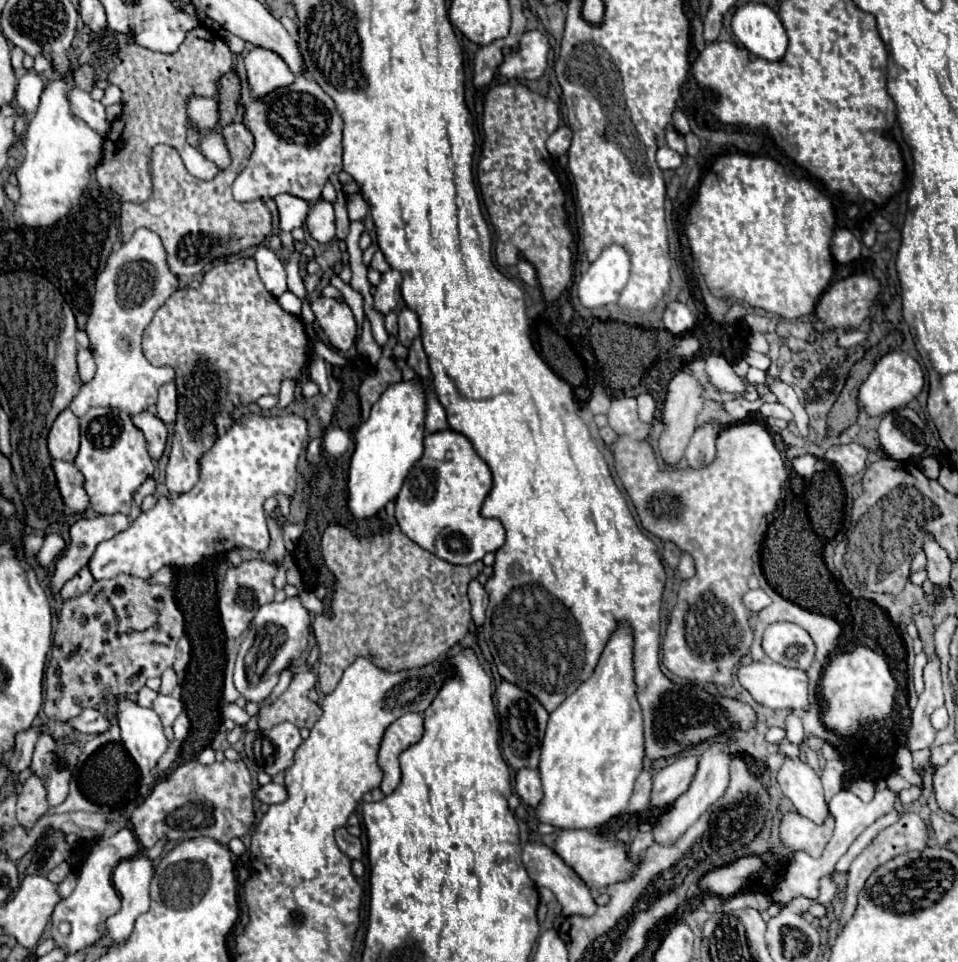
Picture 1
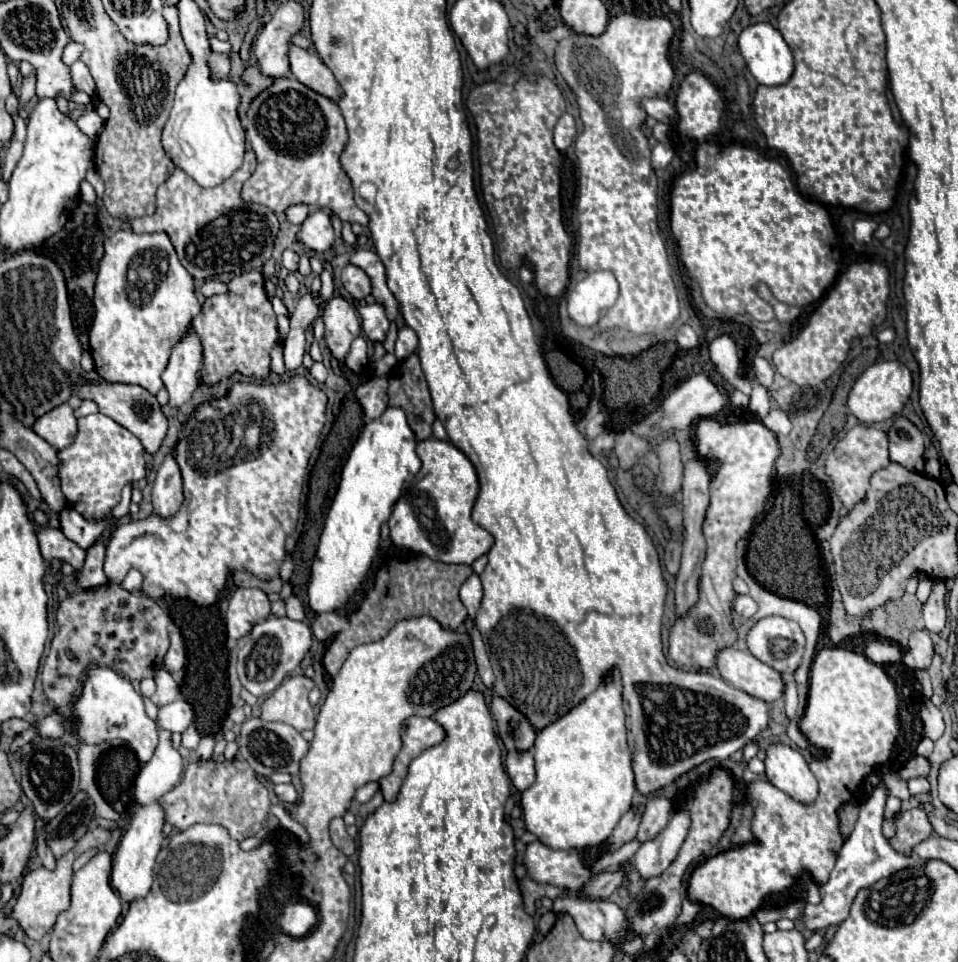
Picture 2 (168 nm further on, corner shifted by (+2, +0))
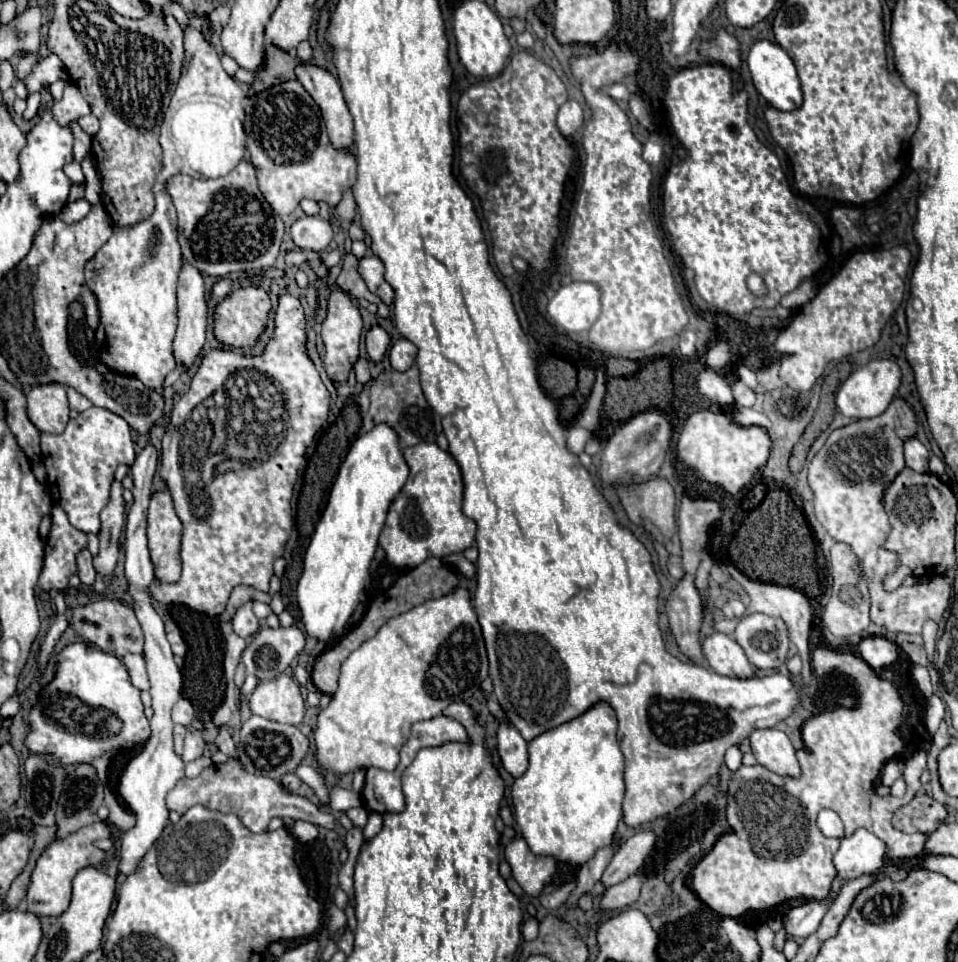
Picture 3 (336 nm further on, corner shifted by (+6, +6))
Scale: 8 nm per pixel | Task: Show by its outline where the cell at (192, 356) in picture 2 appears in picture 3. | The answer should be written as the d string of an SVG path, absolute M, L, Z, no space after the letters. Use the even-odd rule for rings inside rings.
M183 260L177 288L179 306L179 328L175 336L175 360L185 368L191 368L205 344L207 330L207 302L205 302L205 280L203 274Z

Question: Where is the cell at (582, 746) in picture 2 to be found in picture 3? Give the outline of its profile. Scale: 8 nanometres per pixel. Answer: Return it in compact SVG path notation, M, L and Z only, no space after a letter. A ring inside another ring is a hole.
M601 702L581 714L579 718L565 722L529 742L529 768L513 784L513 809L515 829L527 842L529 850L537 856L553 856L559 862L583 866L601 846L613 840L617 824L621 820L621 802L625 794L623 784L623 754L617 742L617 718L609 704Z

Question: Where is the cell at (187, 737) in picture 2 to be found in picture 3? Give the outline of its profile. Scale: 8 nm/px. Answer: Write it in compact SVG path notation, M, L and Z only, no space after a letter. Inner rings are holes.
M193 720L193 722L187 726L185 750L183 750L183 756L181 756L185 762L191 762L191 760L195 760L195 758L199 758L199 756L203 754L205 742L203 742L201 730L203 730L203 724L201 724L199 720Z

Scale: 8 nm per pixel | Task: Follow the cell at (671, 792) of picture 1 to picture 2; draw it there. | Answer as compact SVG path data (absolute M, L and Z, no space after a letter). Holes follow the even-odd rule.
M659 792L651 794L647 798L647 806L645 806L645 814L643 814L637 838L645 842L655 834L659 834L667 826L671 810L673 810L673 802L667 794L659 794Z

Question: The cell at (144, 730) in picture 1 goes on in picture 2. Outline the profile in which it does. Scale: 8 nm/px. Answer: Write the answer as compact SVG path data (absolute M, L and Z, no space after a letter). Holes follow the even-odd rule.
M99 666L89 670L81 698L73 706L73 714L79 720L77 726L79 740L87 744L99 744L103 740L121 738L133 746L133 752L137 754L141 764L147 764L153 758L153 752L157 748L157 724L145 714L141 694L137 694L131 682L125 680L115 670Z

